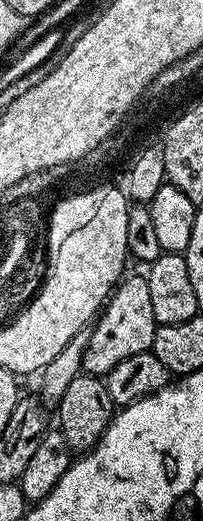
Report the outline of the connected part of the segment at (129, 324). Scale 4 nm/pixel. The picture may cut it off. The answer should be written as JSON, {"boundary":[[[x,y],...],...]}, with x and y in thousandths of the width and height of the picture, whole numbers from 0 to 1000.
{"boundary":[[[616,528],[532,570],[502,597],[443,630],[443,656],[424,664],[409,712],[438,722],[527,724],[581,695],[645,687],[655,679],[734,674],[773,633],[759,593],[739,587],[739,549],[724,528]]]}

